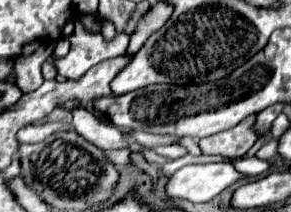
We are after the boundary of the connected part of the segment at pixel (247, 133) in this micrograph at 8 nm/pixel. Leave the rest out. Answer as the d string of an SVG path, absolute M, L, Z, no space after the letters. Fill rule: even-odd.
M249 116L233 130L225 130L215 136L199 140L199 146L205 154L219 154L225 158L243 158L251 150L251 146L257 142L257 136L251 128L253 122L255 122L255 116Z

